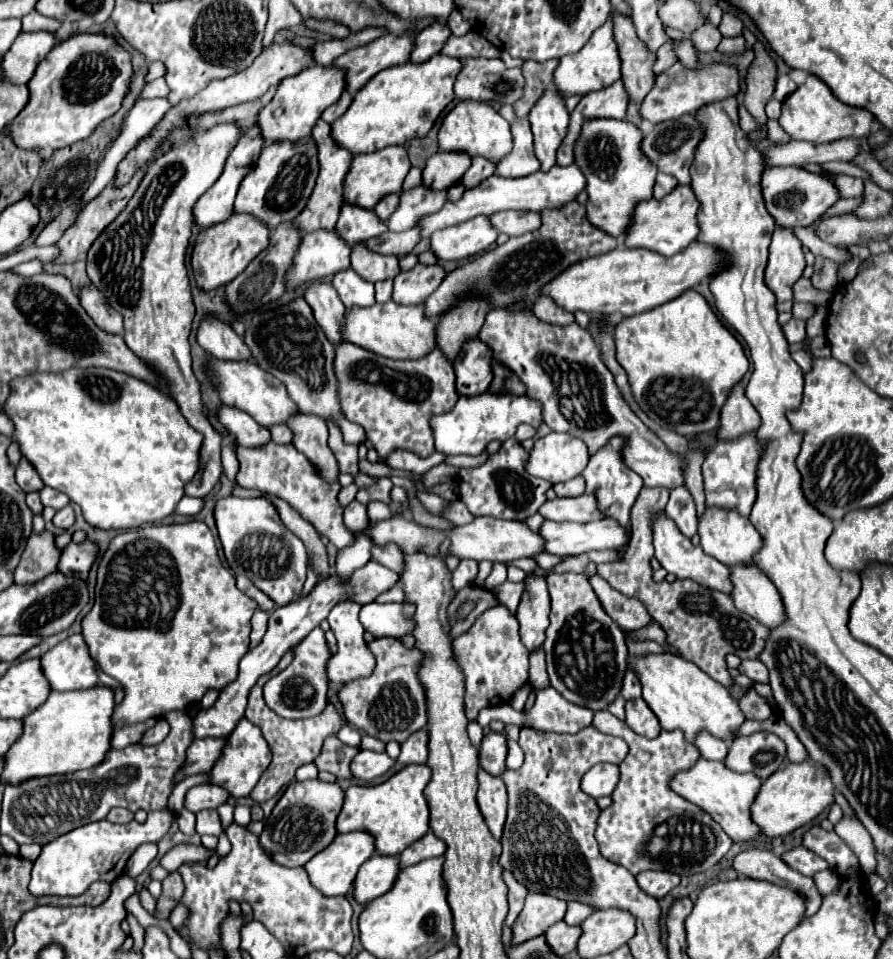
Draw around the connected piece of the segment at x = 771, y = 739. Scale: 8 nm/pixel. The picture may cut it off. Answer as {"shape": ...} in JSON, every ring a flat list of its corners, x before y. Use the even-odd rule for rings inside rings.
{"shape":[[758,731,758,733,752,733,752,735,746,735,746,737,738,737,736,741,732,741,730,745,730,751,728,751,728,757,724,763,730,765,732,771,740,771,740,773,754,773,762,779,770,777,778,767,782,767,786,759,786,743,776,735,776,733,766,733,766,731]]}

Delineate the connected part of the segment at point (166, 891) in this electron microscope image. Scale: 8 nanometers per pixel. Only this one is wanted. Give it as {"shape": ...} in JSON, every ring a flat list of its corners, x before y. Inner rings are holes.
{"shape":[[174,871,162,881,162,893,157,900,156,917,168,917,168,911,178,905,180,895,184,893,184,884,180,875]]}

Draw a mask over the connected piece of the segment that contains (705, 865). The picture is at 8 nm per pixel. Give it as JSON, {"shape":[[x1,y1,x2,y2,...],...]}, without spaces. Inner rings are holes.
{"shape":[[608,709,594,713,592,719,592,727,598,729,604,735,612,735,612,737,620,737,628,743,628,755,626,759,620,763,620,783,616,785,612,799,614,803,604,809,598,817,598,829,596,829,596,839,600,845,600,853,612,861,618,863,622,867,626,867,632,875,646,871,646,869,662,869,662,871,672,871,678,875,694,875,694,873,702,873,706,869,710,869,712,865,716,865,732,847,732,837,724,833,724,829,720,825,716,825,716,821,698,805,692,805,690,801,686,801,684,797,680,797,678,793,674,793,670,789,670,781,676,773,690,769,692,765,696,765,696,761,702,757,700,751,694,745,688,745,682,737,682,733,676,731,662,731,656,739,644,739,636,733,632,733,632,729,628,729,628,725,620,719,616,719]]}

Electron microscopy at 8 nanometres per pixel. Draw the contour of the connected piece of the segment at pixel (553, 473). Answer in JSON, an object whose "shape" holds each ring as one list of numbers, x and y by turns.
{"shape":[[548,433,534,443,528,457,528,473,550,483,568,481,584,471,590,453,588,445,570,433]]}

